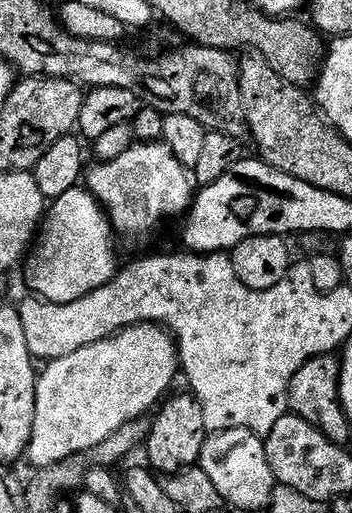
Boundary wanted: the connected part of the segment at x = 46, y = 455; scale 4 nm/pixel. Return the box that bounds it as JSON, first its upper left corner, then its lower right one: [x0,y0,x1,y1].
[26,322,180,468]

